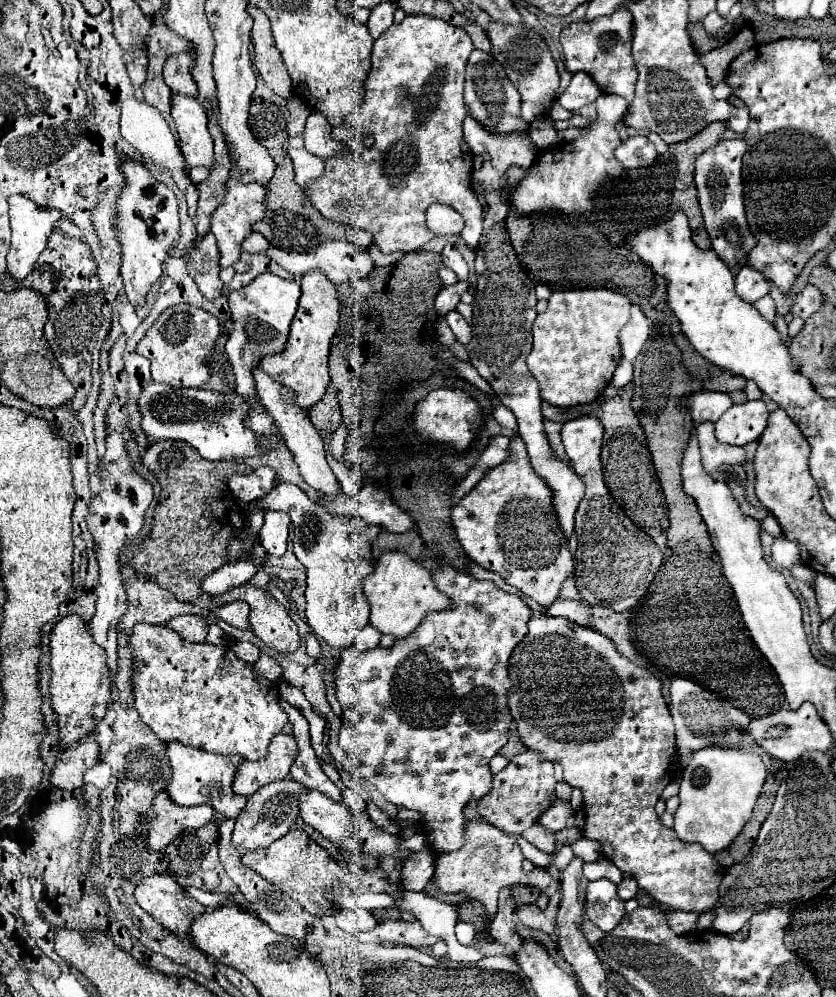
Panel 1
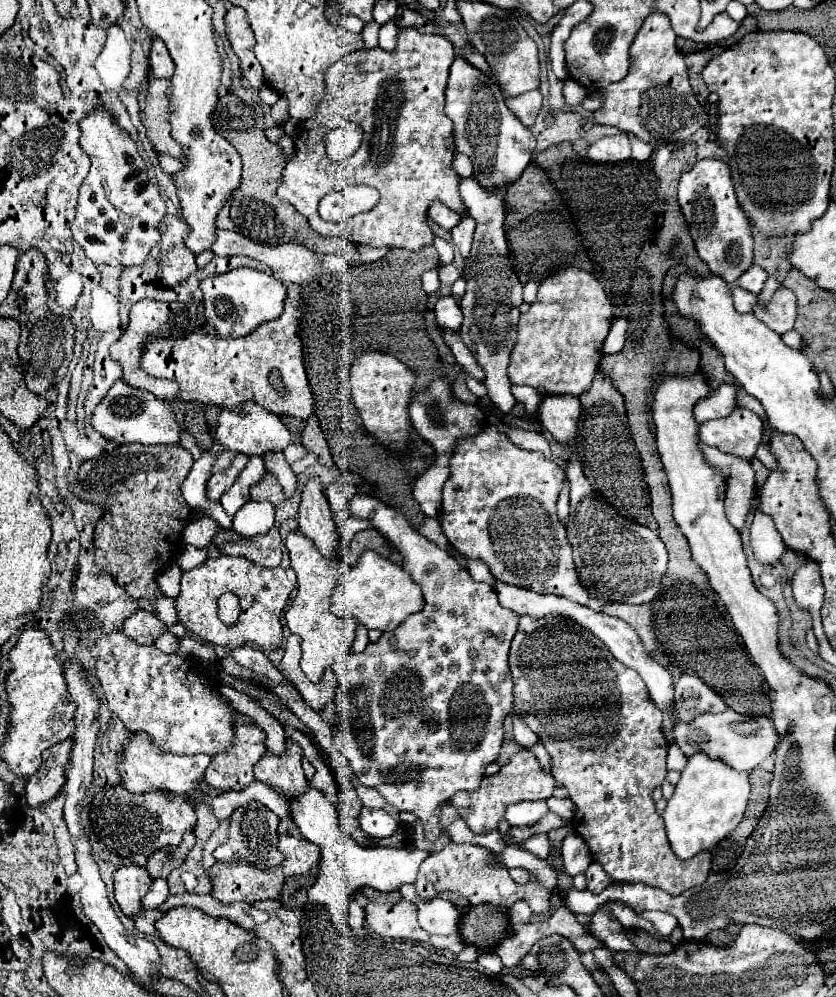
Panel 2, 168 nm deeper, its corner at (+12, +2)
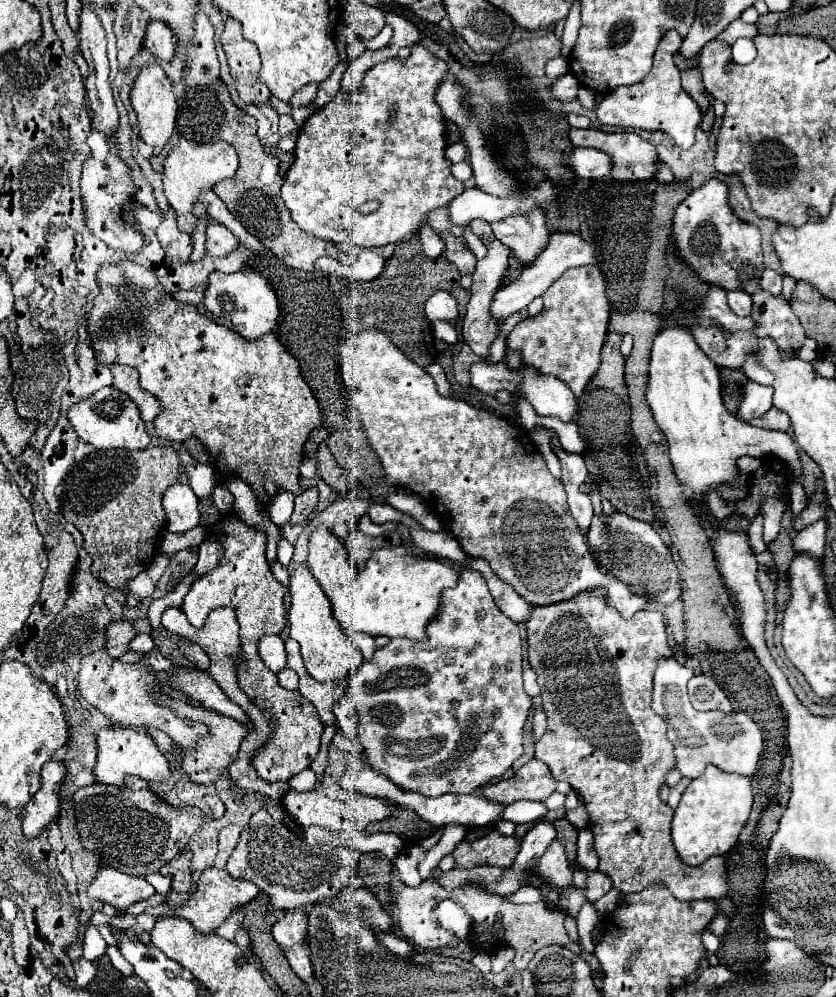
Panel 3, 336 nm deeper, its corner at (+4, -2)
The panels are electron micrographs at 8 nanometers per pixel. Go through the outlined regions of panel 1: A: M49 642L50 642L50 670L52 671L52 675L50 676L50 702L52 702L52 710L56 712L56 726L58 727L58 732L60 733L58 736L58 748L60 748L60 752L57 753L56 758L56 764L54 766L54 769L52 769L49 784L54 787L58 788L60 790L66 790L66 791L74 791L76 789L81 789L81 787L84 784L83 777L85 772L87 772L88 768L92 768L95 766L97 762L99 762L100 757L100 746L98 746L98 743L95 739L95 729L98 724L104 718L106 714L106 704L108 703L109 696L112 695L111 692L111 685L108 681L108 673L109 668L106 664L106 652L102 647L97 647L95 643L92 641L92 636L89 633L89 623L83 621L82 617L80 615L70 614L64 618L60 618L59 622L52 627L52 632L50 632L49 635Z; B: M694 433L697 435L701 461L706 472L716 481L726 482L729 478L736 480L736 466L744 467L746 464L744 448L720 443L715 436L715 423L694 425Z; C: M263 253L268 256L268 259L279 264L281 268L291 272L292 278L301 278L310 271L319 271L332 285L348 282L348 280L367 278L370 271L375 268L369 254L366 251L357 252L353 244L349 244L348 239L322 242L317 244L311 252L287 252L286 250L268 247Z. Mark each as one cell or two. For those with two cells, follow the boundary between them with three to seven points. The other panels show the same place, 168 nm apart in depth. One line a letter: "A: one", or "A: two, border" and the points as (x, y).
A: two, border (94, 733), (85, 735), (61, 751)
B: one
C: one

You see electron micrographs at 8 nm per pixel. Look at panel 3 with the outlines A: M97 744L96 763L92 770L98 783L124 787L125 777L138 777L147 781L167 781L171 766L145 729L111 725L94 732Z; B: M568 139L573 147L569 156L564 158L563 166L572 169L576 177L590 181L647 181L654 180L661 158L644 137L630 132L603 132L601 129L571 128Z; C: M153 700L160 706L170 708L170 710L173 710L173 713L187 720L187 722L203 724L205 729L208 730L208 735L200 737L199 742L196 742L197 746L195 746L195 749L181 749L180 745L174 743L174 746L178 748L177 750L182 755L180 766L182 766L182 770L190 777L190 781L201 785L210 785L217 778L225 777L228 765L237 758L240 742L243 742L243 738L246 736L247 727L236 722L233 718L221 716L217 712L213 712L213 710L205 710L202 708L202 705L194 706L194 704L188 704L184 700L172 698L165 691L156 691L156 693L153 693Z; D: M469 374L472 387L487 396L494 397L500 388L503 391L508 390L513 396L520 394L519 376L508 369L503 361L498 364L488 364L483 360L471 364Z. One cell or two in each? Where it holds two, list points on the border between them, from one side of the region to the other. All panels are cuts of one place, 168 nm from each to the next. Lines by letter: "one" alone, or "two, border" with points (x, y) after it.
A: one
B: two, border (573, 147), (592, 147), (604, 151), (611, 163), (608, 179)
C: one
D: one

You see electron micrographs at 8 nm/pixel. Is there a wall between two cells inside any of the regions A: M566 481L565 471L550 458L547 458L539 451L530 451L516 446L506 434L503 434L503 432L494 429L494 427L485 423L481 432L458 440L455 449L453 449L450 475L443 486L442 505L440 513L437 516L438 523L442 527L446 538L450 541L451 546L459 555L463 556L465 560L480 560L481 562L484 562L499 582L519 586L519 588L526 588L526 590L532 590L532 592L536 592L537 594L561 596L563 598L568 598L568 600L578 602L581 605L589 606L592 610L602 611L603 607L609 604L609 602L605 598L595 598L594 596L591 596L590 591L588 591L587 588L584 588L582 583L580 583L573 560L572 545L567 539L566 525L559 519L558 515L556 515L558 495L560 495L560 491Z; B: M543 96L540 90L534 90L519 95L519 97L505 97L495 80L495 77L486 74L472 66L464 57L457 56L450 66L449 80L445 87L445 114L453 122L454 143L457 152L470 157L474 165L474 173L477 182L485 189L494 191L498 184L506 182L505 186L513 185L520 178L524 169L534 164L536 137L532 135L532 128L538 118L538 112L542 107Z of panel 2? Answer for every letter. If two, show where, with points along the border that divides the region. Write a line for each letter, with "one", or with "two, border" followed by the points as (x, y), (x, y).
A: one
B: two, border (505, 97), (505, 105), (528, 128)

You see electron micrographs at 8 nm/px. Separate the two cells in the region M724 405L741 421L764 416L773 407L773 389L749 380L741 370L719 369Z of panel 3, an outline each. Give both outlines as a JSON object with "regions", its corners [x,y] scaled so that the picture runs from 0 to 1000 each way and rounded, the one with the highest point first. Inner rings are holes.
{"regions":[[[[873,369],[860,370],[862,379],[862,394],[866,406],[872,410],[874,416],[882,416],[882,408],[889,392],[891,391],[892,384],[896,383],[894,377],[886,371],[876,371]]],[[[896,381],[892,384],[889,398],[882,408],[882,418],[886,422],[898,422],[914,417],[925,408],[925,390]]]]}

